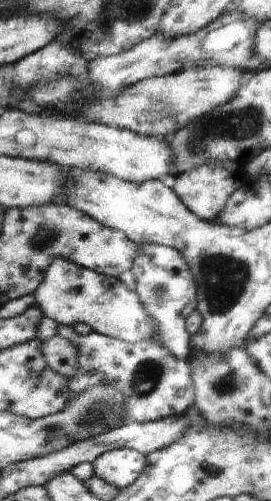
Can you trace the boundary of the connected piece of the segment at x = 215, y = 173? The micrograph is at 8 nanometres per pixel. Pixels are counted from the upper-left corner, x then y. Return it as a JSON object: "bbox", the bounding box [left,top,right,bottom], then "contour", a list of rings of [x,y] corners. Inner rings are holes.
{"bbox":[172,162,243,222],"contour":[[[208,162],[176,175],[172,189],[194,215],[212,222],[224,209],[228,198],[243,184],[240,172],[237,162]]]}

